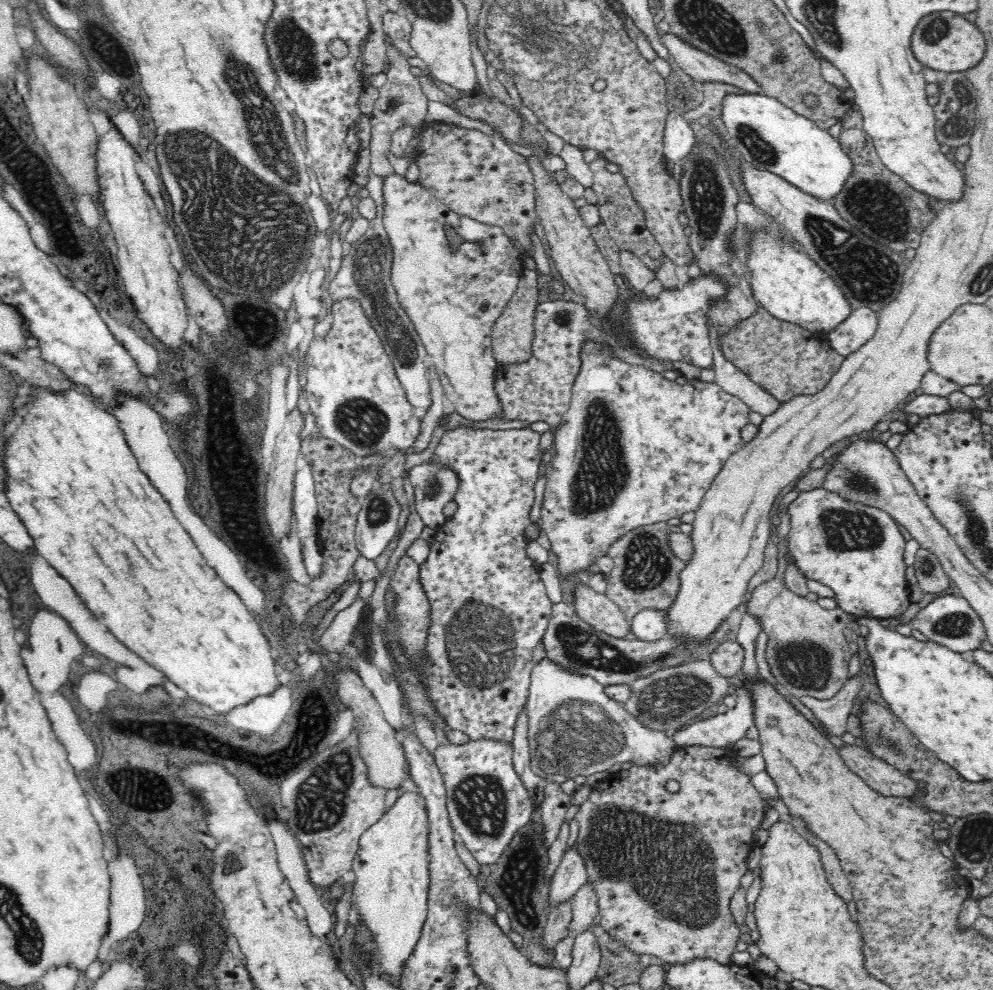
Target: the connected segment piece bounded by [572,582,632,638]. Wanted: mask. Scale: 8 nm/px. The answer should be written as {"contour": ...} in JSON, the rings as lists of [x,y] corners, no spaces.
{"contour":[[[582,582],[576,584],[572,594],[578,616],[592,628],[614,638],[632,637],[631,621],[606,594],[597,593]]]}

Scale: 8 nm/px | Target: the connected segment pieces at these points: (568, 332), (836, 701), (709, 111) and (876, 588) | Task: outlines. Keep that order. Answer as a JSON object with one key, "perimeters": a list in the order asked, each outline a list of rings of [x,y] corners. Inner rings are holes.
{"perimeters":[[[[545,298],[538,305],[535,317],[534,332],[534,356],[520,364],[519,366],[508,366],[508,368],[496,368],[494,379],[496,379],[497,394],[504,405],[504,413],[510,420],[520,420],[524,422],[536,422],[542,420],[550,426],[558,426],[562,422],[562,416],[566,414],[570,406],[570,393],[572,392],[573,382],[579,371],[580,359],[579,350],[581,342],[590,337],[596,341],[604,341],[604,334],[608,331],[602,331],[594,326],[589,319],[589,313],[584,309],[584,305],[574,301],[564,300],[546,300]]],[[[858,671],[850,680],[844,681],[842,688],[832,698],[817,700],[811,696],[799,696],[798,700],[813,712],[824,727],[841,739],[848,732],[848,715],[862,686],[864,674]]],[[[703,82],[702,91],[704,92],[703,101],[698,107],[682,113],[686,122],[691,123],[699,119],[703,115],[714,117],[722,116],[722,106],[724,106],[724,98],[728,94],[737,94],[744,96],[746,91],[740,90],[735,86],[724,84],[724,82]]],[[[822,487],[799,492],[789,504],[791,527],[787,539],[789,552],[795,558],[796,566],[806,578],[818,580],[832,588],[838,606],[845,613],[859,619],[881,619],[900,617],[910,606],[910,586],[906,580],[904,560],[905,544],[896,519],[880,507],[866,505],[844,498],[842,495]]]]}

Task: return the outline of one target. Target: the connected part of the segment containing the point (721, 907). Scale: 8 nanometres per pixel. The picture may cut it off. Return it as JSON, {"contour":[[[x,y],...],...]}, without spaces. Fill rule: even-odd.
{"contour":[[[684,746],[677,747],[668,764],[656,764],[656,766],[633,766],[628,770],[621,770],[619,773],[611,774],[611,778],[602,780],[594,788],[590,799],[580,805],[574,816],[578,822],[578,836],[575,846],[580,849],[587,862],[588,880],[594,881],[594,889],[598,895],[599,913],[596,924],[604,927],[604,930],[612,938],[622,942],[628,950],[638,955],[651,955],[656,962],[664,965],[690,964],[694,960],[709,958],[726,966],[732,963],[732,954],[736,952],[736,944],[740,942],[740,928],[734,920],[730,910],[730,902],[736,890],[740,886],[740,878],[749,871],[747,866],[748,856],[756,846],[756,832],[762,824],[768,821],[766,803],[761,794],[750,780],[750,774],[744,773],[737,768],[735,763],[737,752],[733,747],[712,747],[712,746]],[[670,780],[676,780],[680,784],[678,792],[670,792],[666,784]]]}

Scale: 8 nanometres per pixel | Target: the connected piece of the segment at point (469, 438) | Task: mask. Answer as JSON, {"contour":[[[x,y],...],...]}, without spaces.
{"contour":[[[458,423],[455,427],[446,430],[440,438],[437,448],[432,458],[446,465],[450,465],[460,477],[460,488],[458,494],[454,496],[458,508],[450,520],[447,520],[436,529],[434,541],[430,542],[430,552],[428,558],[419,564],[419,573],[417,582],[420,583],[424,591],[426,600],[429,604],[429,621],[427,622],[427,631],[425,632],[425,641],[419,657],[403,656],[407,660],[409,668],[417,672],[419,684],[425,690],[427,698],[431,700],[431,706],[435,708],[435,714],[444,720],[444,723],[450,729],[456,729],[464,732],[470,739],[492,738],[493,740],[509,740],[512,742],[514,729],[516,728],[516,719],[519,710],[527,702],[529,686],[531,682],[531,672],[534,664],[534,654],[536,645],[543,639],[544,633],[548,628],[551,608],[553,603],[546,594],[544,582],[539,575],[538,564],[531,558],[528,558],[525,551],[526,541],[524,529],[531,524],[530,512],[536,504],[536,482],[539,478],[540,464],[540,442],[538,432],[531,430],[529,426],[523,429],[491,430],[488,428],[474,428],[466,426],[464,423]]]}

